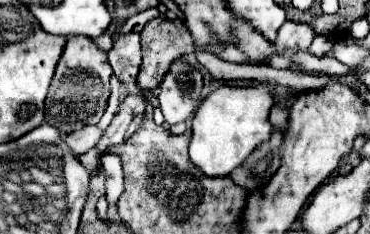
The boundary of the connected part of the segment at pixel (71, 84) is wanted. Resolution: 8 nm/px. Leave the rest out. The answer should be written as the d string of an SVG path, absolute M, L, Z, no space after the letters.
M69 37L65 51L59 59L51 93L45 99L45 123L57 127L61 133L69 135L85 125L99 123L105 113L109 99L109 79L111 65L107 63L107 55L99 51L89 37Z

